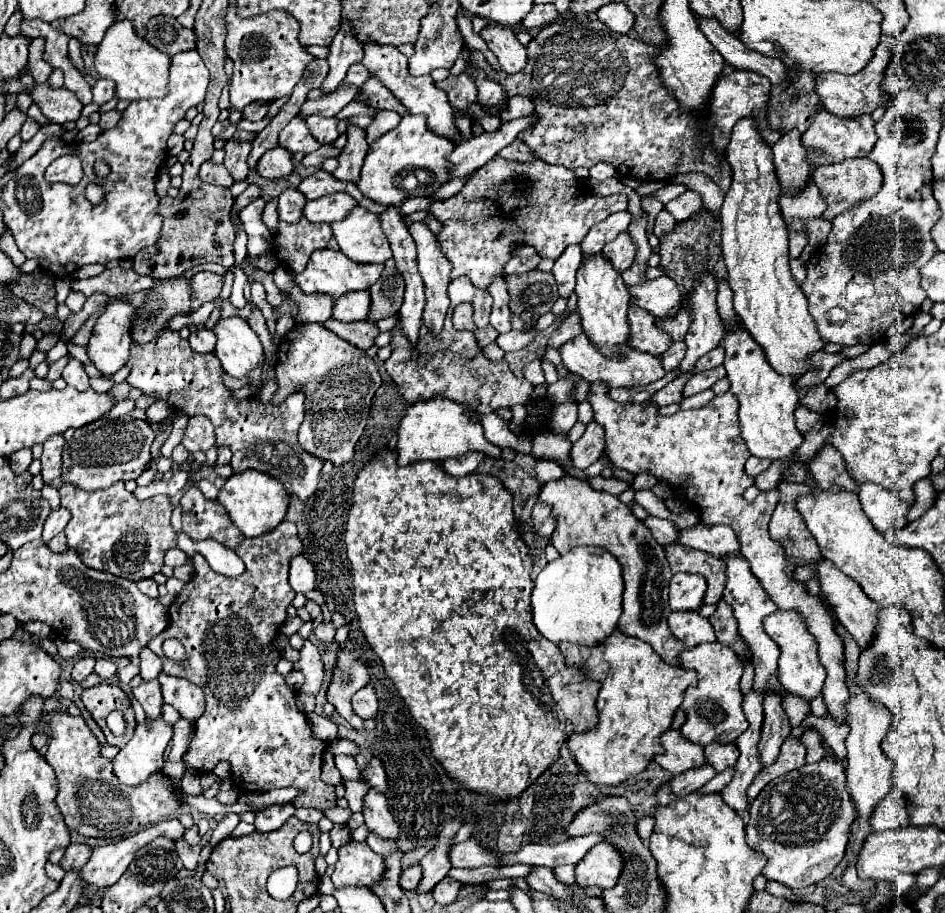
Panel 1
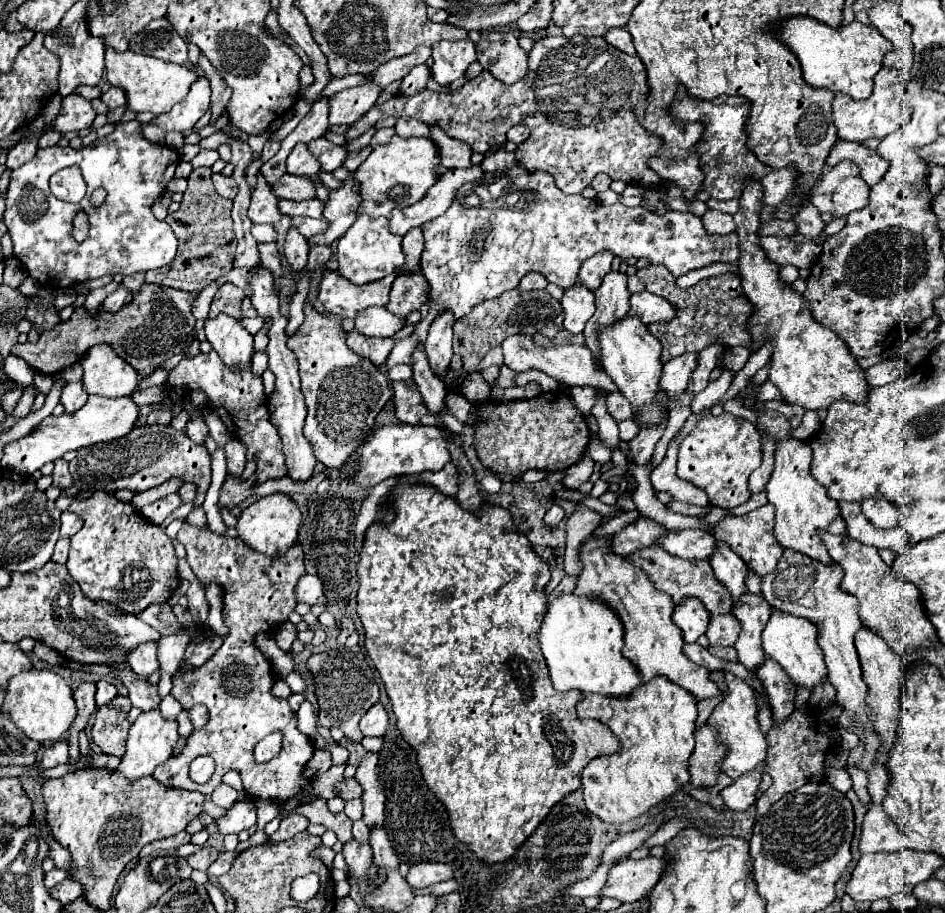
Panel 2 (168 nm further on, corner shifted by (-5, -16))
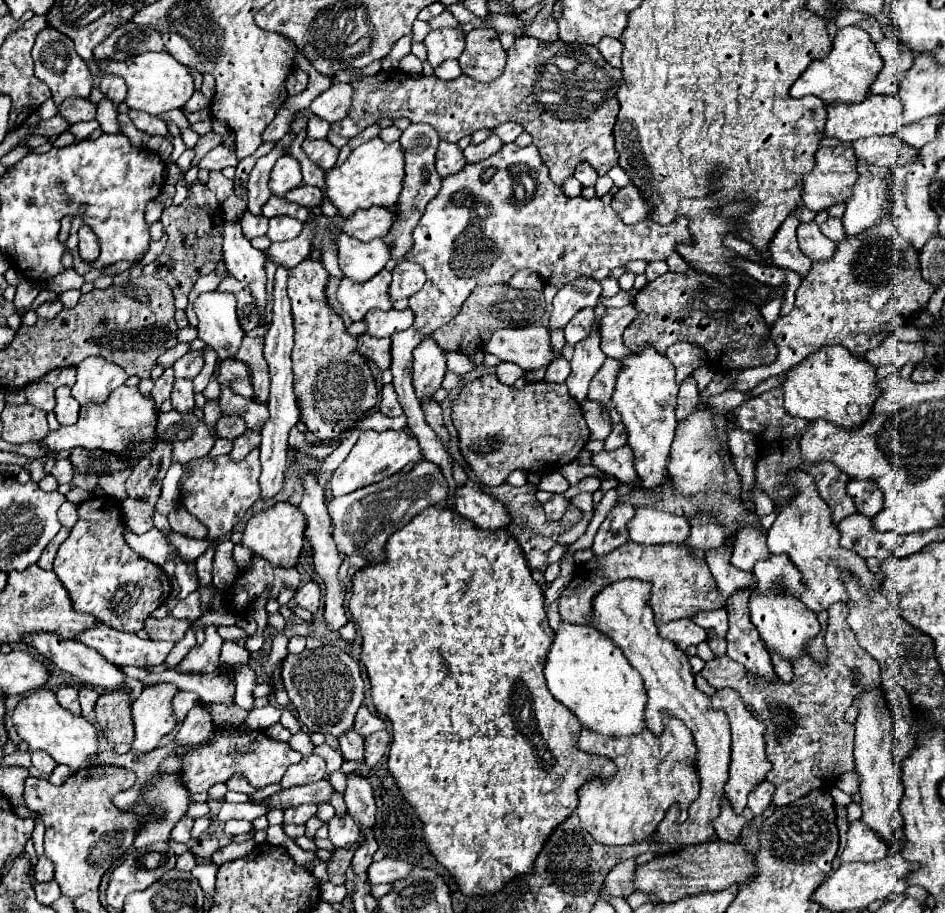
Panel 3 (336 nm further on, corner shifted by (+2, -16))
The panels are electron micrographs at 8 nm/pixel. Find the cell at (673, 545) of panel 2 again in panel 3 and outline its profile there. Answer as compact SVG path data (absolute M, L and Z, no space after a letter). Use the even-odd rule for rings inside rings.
M635 506L633 518L627 522L627 532L629 540L637 544L683 544L687 538L687 520L649 506Z

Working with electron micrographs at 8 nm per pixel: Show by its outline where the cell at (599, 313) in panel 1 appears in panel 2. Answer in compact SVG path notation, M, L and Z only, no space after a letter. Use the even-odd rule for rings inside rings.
M624 316L610 326L598 328L598 344L600 344L600 360L606 374L618 384L618 390L630 400L634 410L638 410L640 424L658 422L666 408L654 404L654 396L658 392L658 376L662 374L660 362L660 344L650 336L648 328L638 320L638 316Z

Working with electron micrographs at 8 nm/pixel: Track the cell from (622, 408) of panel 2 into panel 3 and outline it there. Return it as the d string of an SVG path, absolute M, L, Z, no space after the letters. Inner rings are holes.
M605 358L603 366L599 368L599 372L595 374L595 378L591 380L591 386L589 386L589 396L593 400L599 400L601 404L607 404L607 400L612 397L620 366L619 360Z

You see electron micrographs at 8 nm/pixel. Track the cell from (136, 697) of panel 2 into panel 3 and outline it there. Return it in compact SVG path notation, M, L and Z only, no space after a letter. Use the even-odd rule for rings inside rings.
M33 632L33 634L25 636L25 644L29 644L39 654L49 658L63 672L67 672L71 676L77 676L79 680L83 680L87 684L101 686L101 688L107 688L107 690L121 690L121 686L123 686L125 674L119 670L119 666L103 660L103 656L99 656L99 652L91 652L91 648L87 648L83 644L77 644L75 640L65 640L57 634L51 634L51 632Z

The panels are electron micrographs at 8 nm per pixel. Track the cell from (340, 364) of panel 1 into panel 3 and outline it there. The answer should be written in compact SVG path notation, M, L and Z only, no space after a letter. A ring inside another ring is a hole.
M305 258L295 268L289 268L287 296L291 300L295 326L295 346L291 352L295 374L293 388L299 400L301 420L319 440L337 438L347 428L355 426L379 400L375 378L357 352L357 338L347 332L341 316L327 304L327 282L329 274L319 260Z

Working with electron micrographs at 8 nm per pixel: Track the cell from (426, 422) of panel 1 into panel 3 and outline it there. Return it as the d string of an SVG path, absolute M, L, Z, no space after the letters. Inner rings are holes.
M365 430L359 434L359 440L351 448L349 456L343 460L343 464L333 472L331 476L331 494L333 496L345 496L357 488L369 486L373 482L381 482L383 478L389 478L397 474L405 464L423 460L423 454L419 452L419 442L413 436L407 436L403 430L387 430L387 432L375 432Z

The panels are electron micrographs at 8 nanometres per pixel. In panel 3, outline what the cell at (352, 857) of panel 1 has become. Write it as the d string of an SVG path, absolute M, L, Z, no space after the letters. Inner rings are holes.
M349 812L345 816L335 816L327 824L329 824L329 840L333 842L335 848L351 848L361 838L359 824Z

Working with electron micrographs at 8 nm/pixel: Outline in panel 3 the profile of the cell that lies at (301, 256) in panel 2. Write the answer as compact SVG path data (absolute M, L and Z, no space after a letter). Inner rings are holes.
M277 266L275 274L275 290L273 290L273 320L269 324L269 332L263 338L263 358L269 366L269 376L271 376L271 396L269 396L269 420L265 422L261 430L261 500L273 498L281 488L285 480L285 470L287 470L287 434L289 430L299 422L299 406L297 398L293 392L293 372L291 372L291 350L293 350L293 324L291 324L291 308L287 300L287 268Z

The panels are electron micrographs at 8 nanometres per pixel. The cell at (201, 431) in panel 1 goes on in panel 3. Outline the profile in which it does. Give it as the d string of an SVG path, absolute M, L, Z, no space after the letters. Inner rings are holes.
M175 380L173 392L171 392L171 404L179 412L191 412L195 408L193 402L193 380Z

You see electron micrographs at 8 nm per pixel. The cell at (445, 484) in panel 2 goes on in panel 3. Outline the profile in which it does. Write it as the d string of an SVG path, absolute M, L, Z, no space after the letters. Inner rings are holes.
M421 460L413 470L399 476L389 476L379 484L371 484L367 488L359 488L359 492L351 492L347 496L333 498L327 504L331 524L333 524L333 540L341 554L345 556L361 556L369 564L385 562L385 542L387 538L409 524L415 514L429 506L443 506L447 498L447 482L435 464L429 460Z

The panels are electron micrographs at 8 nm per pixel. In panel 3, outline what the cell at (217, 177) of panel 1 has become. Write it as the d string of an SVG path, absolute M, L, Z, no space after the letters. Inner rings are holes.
M209 172L207 188L209 188L211 192L215 192L217 202L223 204L223 202L233 194L233 180L225 178L221 172Z

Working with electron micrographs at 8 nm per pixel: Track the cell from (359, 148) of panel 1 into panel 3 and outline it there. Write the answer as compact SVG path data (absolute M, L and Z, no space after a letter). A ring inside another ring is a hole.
M307 222L305 228L303 228L303 232L297 238L287 240L287 242L273 242L265 250L267 260L273 262L273 264L277 264L277 266L285 266L285 268L291 268L291 266L303 262L303 258L307 258L309 252L311 252L313 228L315 228L315 224Z

